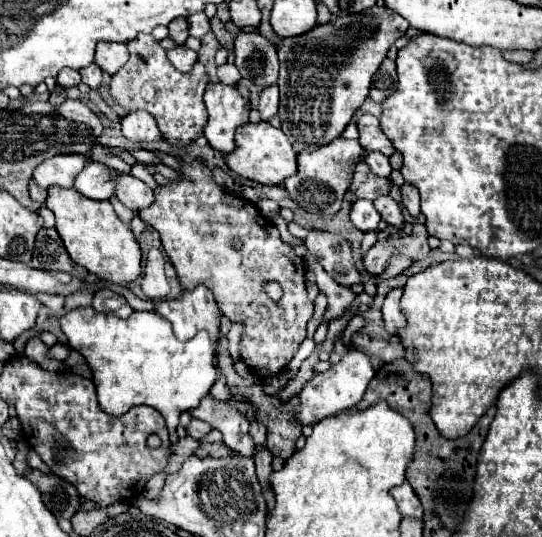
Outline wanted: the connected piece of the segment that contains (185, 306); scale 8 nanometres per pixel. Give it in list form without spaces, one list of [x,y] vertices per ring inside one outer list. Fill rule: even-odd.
[[[200,283],[194,289],[186,289],[176,299],[154,301],[156,313],[168,319],[180,341],[188,341],[196,331],[206,329],[212,341],[220,335],[220,309],[214,301],[212,291]]]

